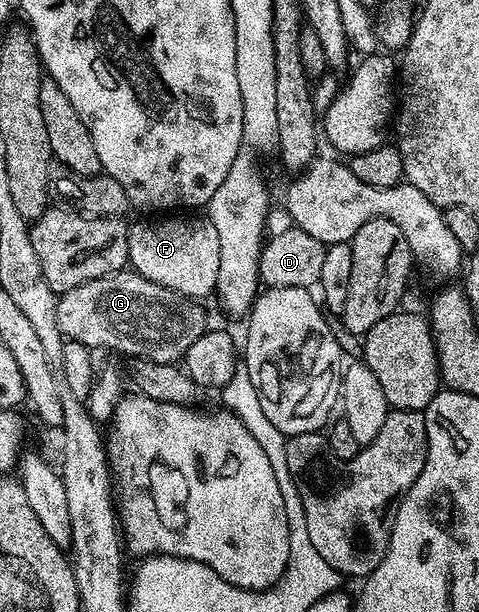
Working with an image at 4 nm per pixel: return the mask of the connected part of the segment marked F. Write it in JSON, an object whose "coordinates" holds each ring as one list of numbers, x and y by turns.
{"coordinates":[[196,217,193,221,184,219,166,219,164,221,142,221,133,223,128,227,128,249,129,264,131,268,148,278,149,281,156,282,168,289,173,289,183,298,200,301,202,297,210,296,215,292,218,284,220,265,220,243,219,236,208,217]]}

